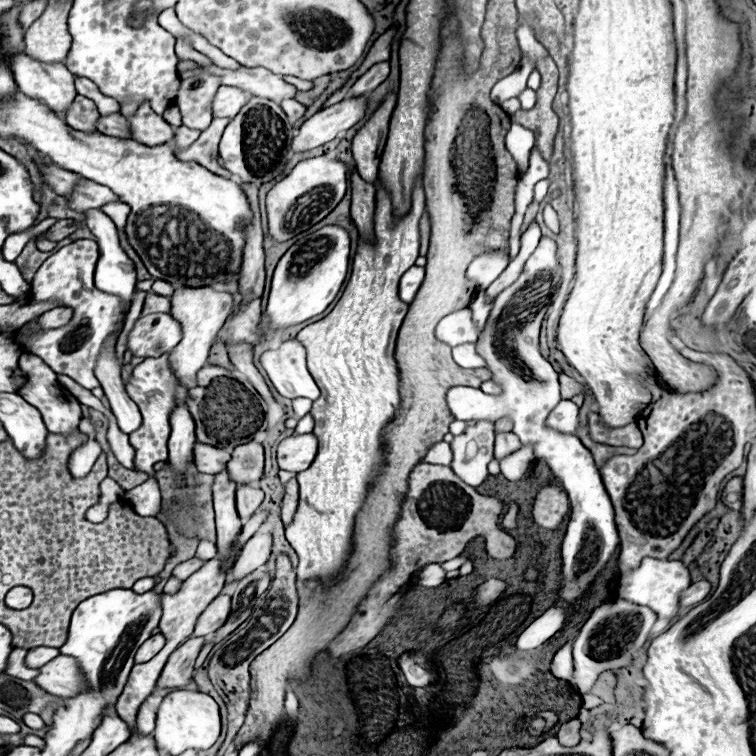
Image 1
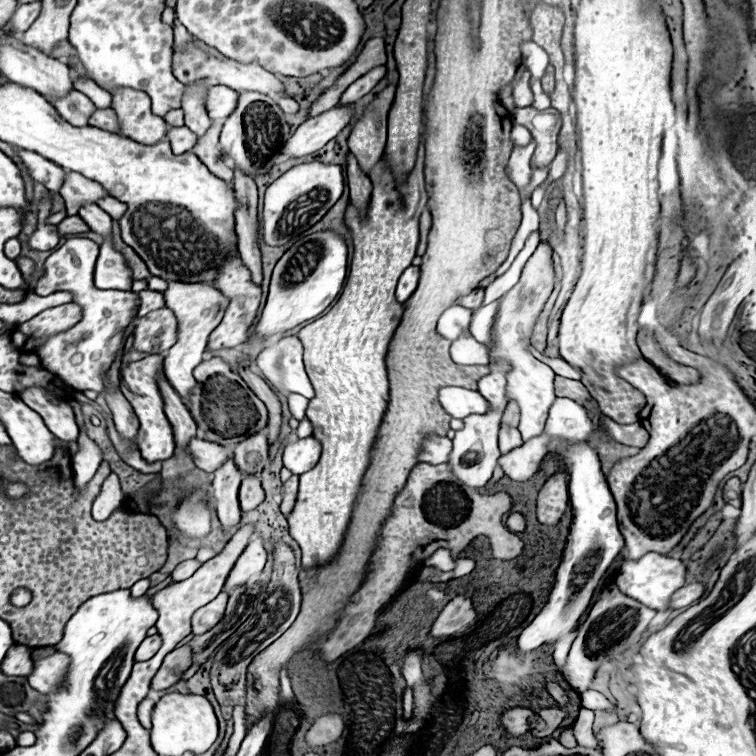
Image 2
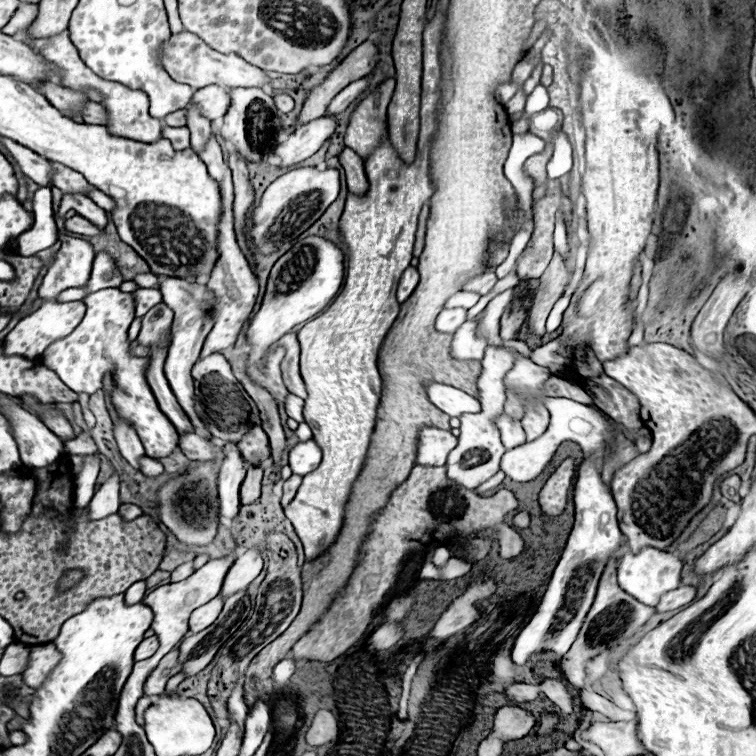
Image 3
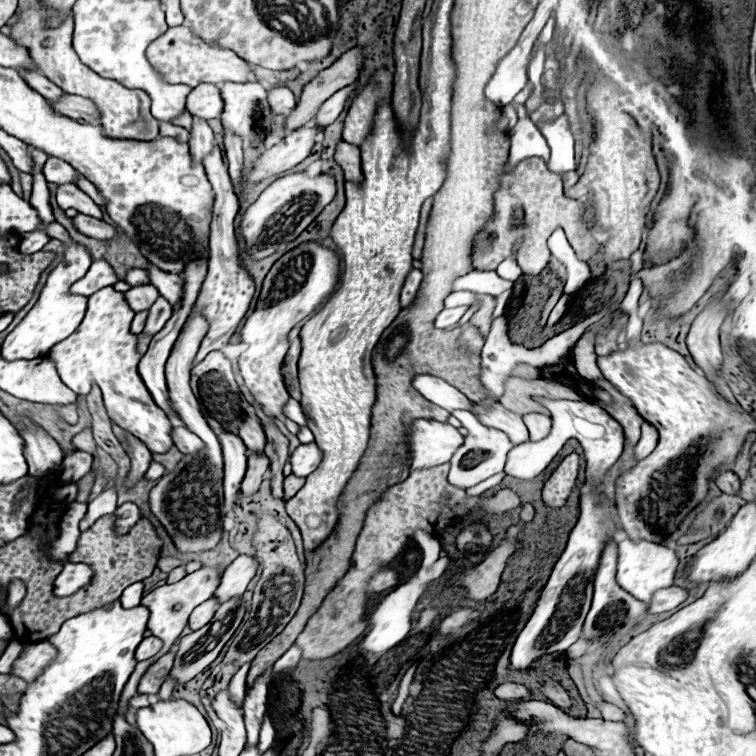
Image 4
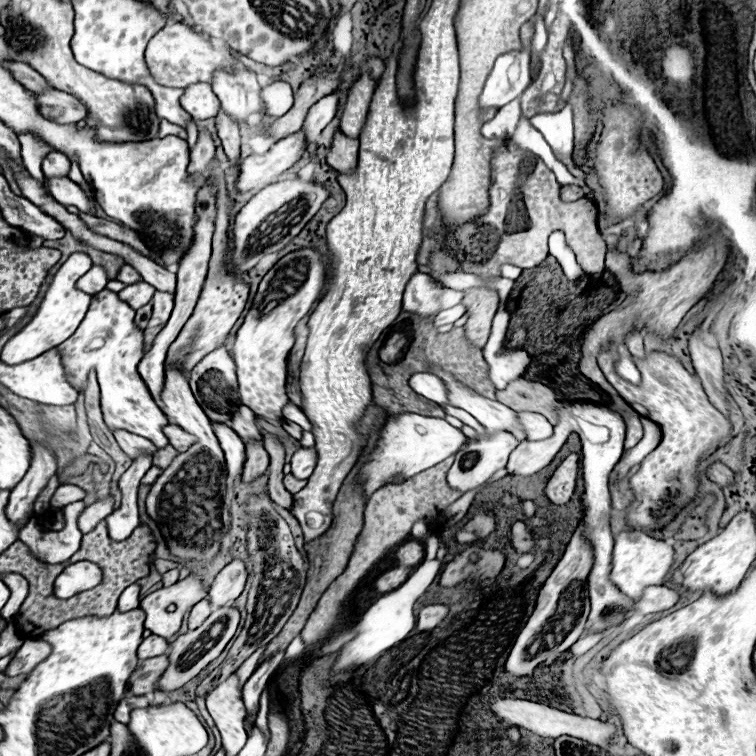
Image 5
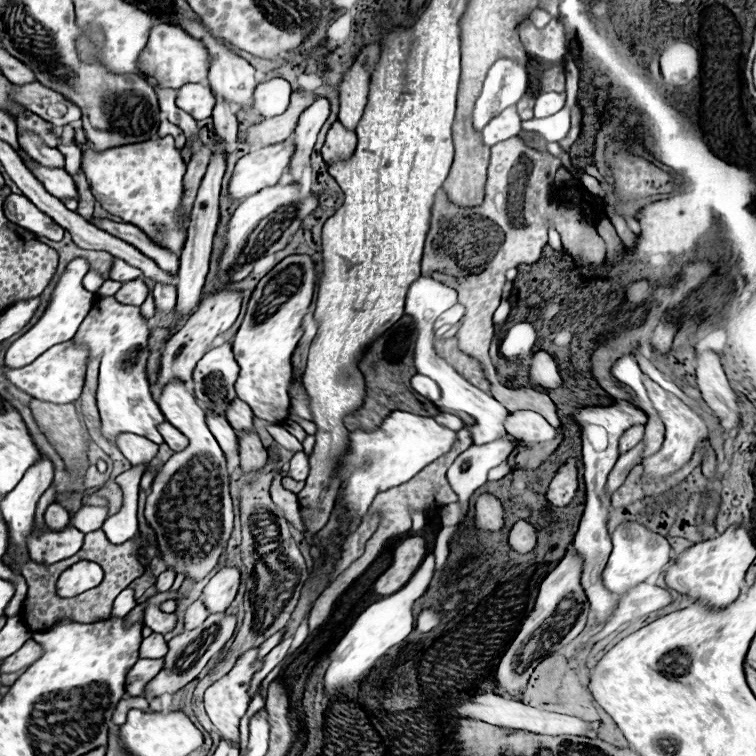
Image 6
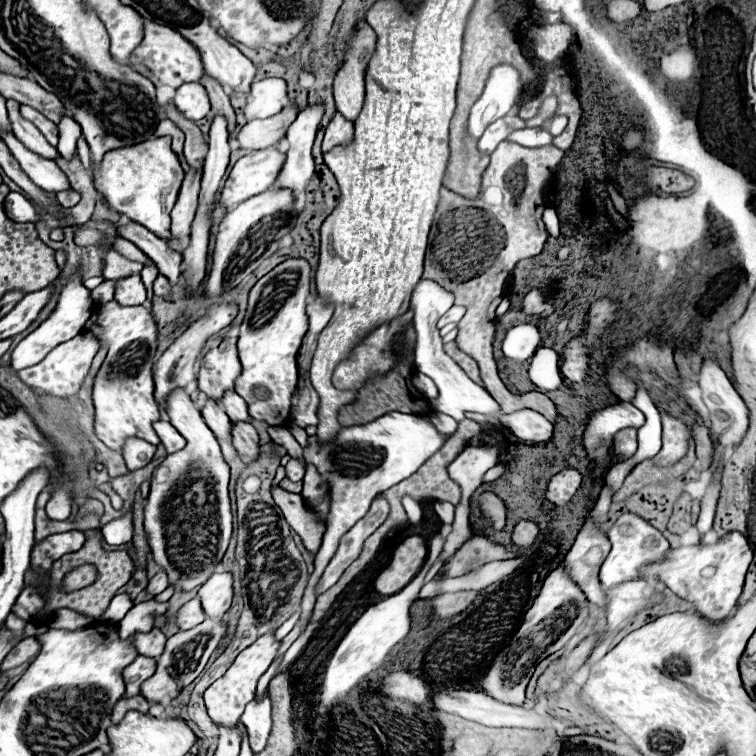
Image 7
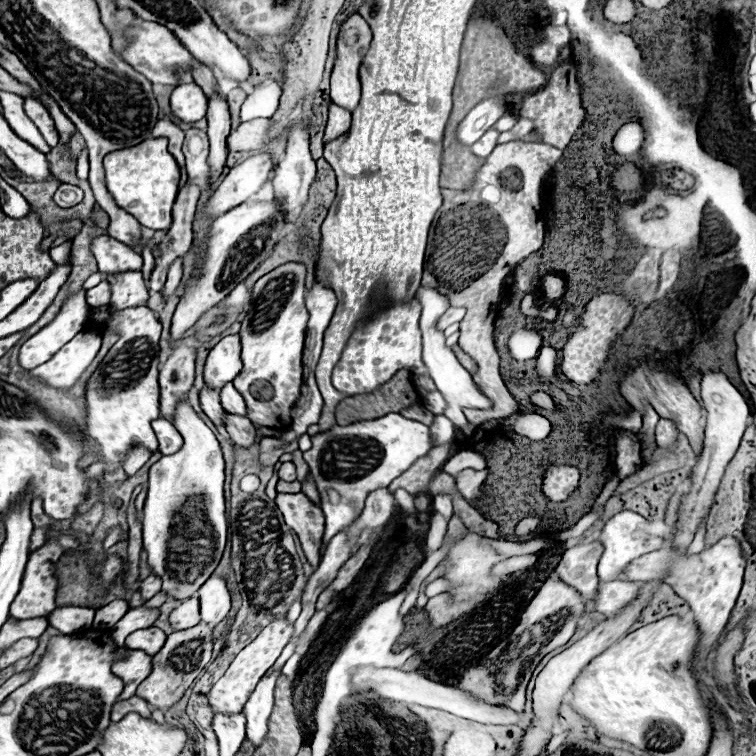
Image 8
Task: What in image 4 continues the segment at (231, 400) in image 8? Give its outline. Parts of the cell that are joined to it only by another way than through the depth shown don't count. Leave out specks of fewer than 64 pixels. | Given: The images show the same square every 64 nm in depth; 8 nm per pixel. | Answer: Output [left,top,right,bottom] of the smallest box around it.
[240,414,266,454]

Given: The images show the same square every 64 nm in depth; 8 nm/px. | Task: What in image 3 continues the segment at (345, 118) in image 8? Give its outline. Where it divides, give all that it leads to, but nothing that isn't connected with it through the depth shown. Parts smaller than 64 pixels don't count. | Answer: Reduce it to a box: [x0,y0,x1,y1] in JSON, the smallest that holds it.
[340,148,368,196]

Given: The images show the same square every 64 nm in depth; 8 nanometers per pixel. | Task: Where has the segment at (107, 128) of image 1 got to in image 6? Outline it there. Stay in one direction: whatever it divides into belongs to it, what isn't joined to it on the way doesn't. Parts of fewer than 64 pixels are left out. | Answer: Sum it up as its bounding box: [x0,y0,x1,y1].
[14,84,82,126]

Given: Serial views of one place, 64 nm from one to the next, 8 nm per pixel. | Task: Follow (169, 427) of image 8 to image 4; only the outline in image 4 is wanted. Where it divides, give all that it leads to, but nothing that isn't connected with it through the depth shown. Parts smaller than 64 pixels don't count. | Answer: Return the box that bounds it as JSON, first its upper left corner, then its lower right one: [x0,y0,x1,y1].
[172,426,206,454]

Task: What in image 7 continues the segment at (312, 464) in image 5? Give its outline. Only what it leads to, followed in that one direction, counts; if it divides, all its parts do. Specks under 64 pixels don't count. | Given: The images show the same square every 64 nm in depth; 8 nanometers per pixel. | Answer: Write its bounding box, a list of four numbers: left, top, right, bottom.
[286,458,306,482]

